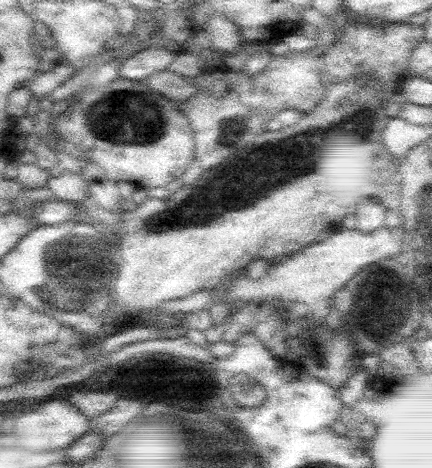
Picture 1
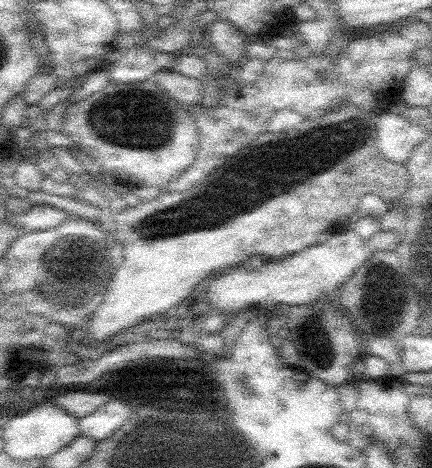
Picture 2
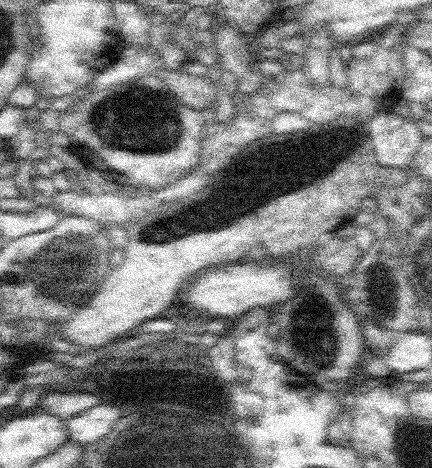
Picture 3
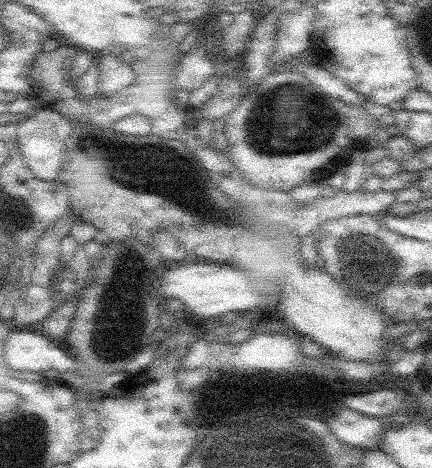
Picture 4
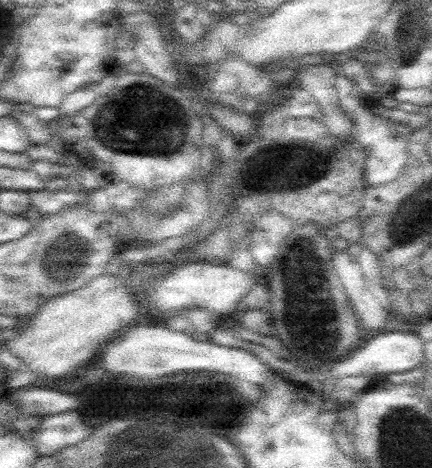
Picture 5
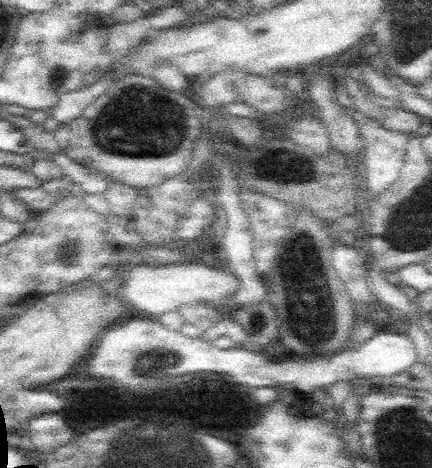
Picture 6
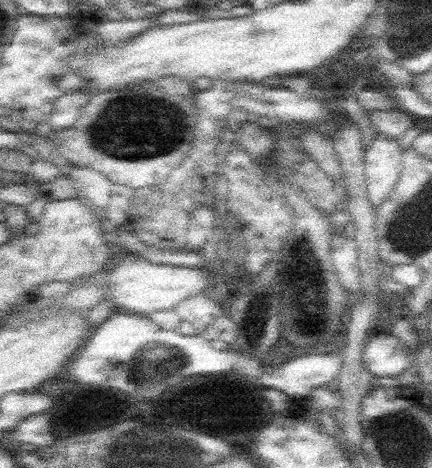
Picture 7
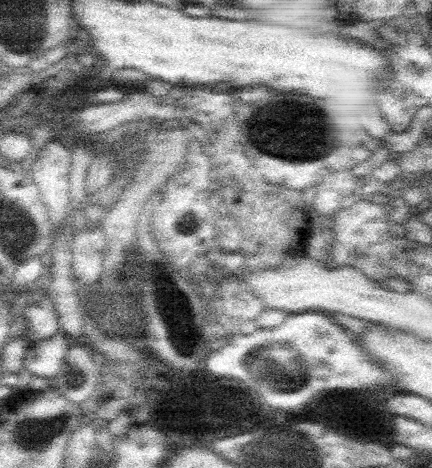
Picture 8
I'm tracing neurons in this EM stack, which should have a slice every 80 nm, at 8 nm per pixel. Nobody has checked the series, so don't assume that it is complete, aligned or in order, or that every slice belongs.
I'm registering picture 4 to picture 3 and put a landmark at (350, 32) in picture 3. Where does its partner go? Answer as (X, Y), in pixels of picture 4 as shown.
(81, 32)

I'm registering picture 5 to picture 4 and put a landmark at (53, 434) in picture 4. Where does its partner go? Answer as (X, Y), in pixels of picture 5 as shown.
(378, 434)

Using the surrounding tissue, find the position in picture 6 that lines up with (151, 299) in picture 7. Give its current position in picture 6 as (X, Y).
(151, 299)

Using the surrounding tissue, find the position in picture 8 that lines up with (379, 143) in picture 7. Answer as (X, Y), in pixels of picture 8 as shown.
(52, 143)

